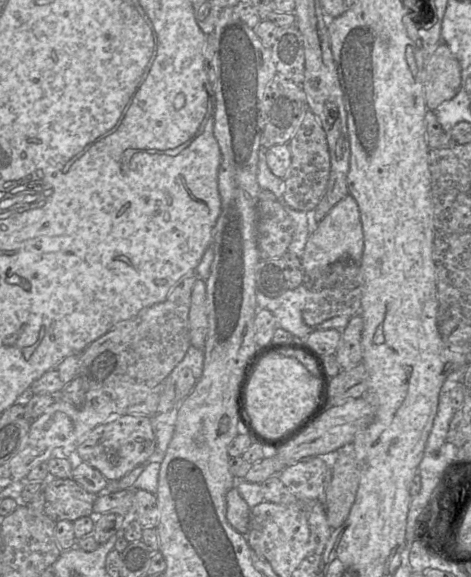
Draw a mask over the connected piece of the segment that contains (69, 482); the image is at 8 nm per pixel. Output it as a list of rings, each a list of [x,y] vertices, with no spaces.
[[[50,478],[43,487],[44,513],[53,521],[93,515],[96,493],[87,492],[73,479]]]

